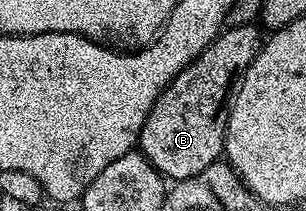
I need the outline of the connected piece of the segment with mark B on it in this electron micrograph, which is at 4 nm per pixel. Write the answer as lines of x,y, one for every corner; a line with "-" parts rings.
254,23
226,27
196,61
189,63
163,89
152,105
142,126
138,147
143,157
167,180
196,177
196,173
223,158
230,100
248,65
258,56
264,42
261,33

